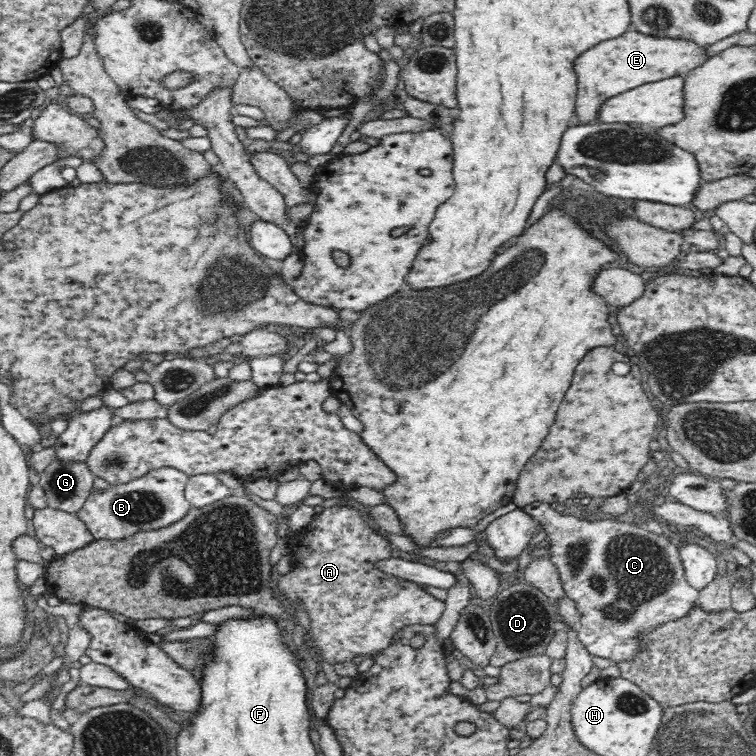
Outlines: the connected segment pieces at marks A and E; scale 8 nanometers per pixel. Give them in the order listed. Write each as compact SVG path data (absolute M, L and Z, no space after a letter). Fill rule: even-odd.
M338 505L324 508L321 514L314 516L306 528L294 531L292 537L288 536L288 543L293 568L278 578L277 586L280 591L277 594L293 610L299 601L304 604L311 618L310 630L305 630L305 643L317 660L325 659L334 664L350 662L359 655L364 658L378 656L390 647L393 636L402 627L434 625L445 610L444 602L435 599L417 583L386 574L375 567L376 561L393 557L394 546L386 536L378 533L378 528L372 529L355 508Z
M626 32L618 38L602 42L592 50L580 54L574 62L578 74L578 98L576 112L579 125L592 122L598 116L598 108L616 94L642 86L646 82L658 82L670 76L686 76L692 70L708 60L706 46L698 46L683 38L650 38L640 32Z

